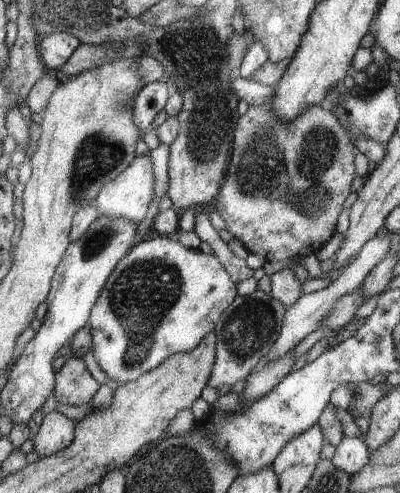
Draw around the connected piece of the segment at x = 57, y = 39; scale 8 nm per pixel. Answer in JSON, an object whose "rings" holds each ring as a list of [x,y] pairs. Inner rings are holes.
{"rings":[[[71,33],[48,34],[40,38],[38,49],[47,72],[57,74],[63,64],[69,62],[70,56],[79,46],[81,46],[81,41]]]}

